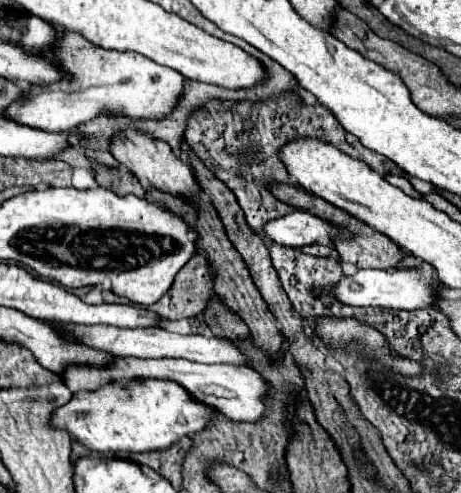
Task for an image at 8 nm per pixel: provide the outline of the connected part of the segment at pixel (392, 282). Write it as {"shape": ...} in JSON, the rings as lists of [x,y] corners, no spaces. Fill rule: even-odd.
{"shape":[[[420,263],[416,269],[406,271],[380,271],[380,269],[358,269],[354,275],[344,275],[338,283],[332,285],[330,291],[324,287],[314,287],[312,293],[324,295],[330,293],[336,301],[350,305],[350,307],[388,307],[388,309],[420,309],[420,307],[434,307],[438,301],[438,291],[432,285],[436,281],[436,271],[428,263]]]}

